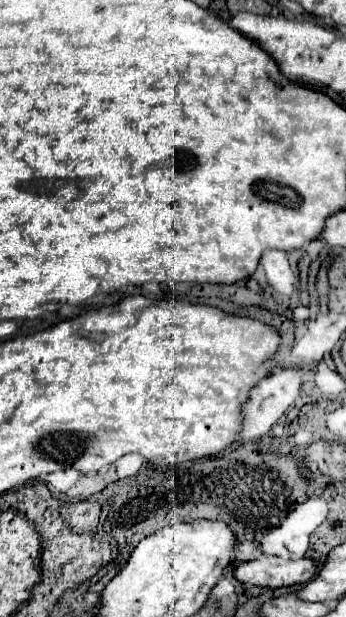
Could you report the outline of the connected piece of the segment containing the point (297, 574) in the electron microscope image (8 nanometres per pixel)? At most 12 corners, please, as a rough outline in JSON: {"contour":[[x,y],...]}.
{"contour":[[263,556],[237,566],[235,576],[255,586],[305,584],[317,560]]}

